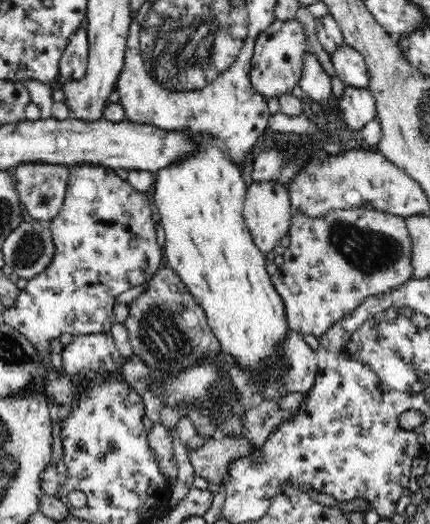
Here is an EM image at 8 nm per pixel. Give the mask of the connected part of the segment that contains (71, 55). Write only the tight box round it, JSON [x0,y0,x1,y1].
[59,20,89,83]

